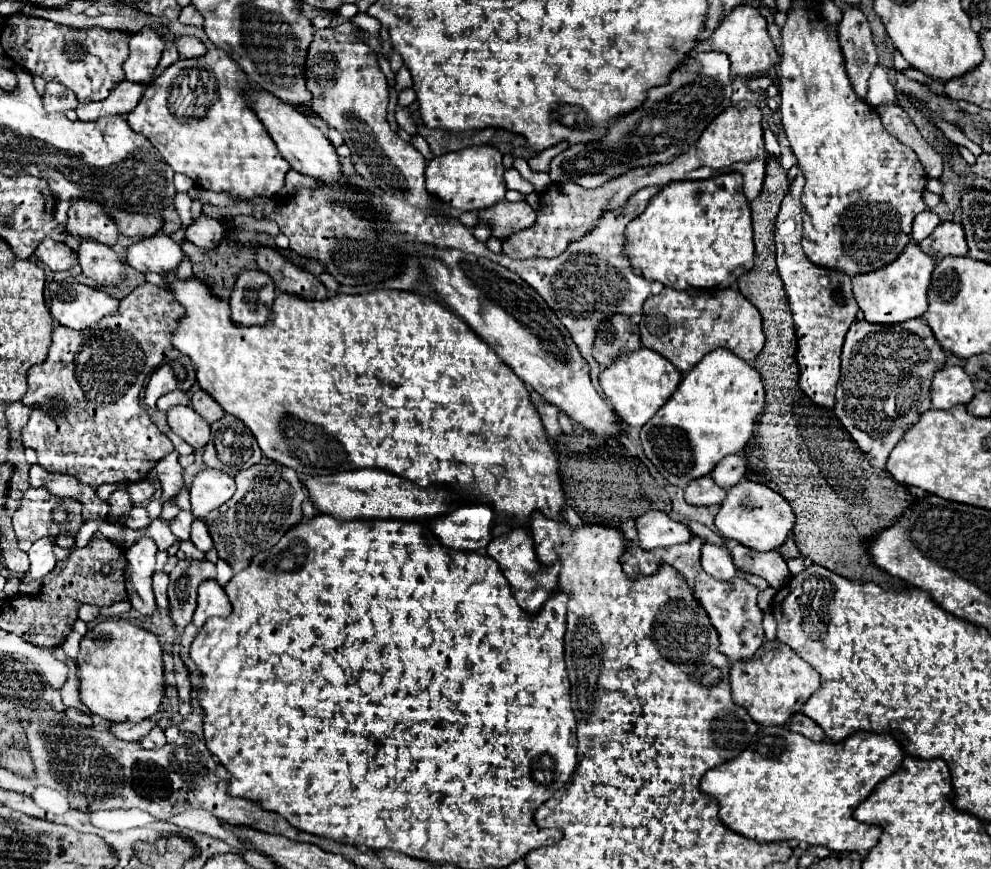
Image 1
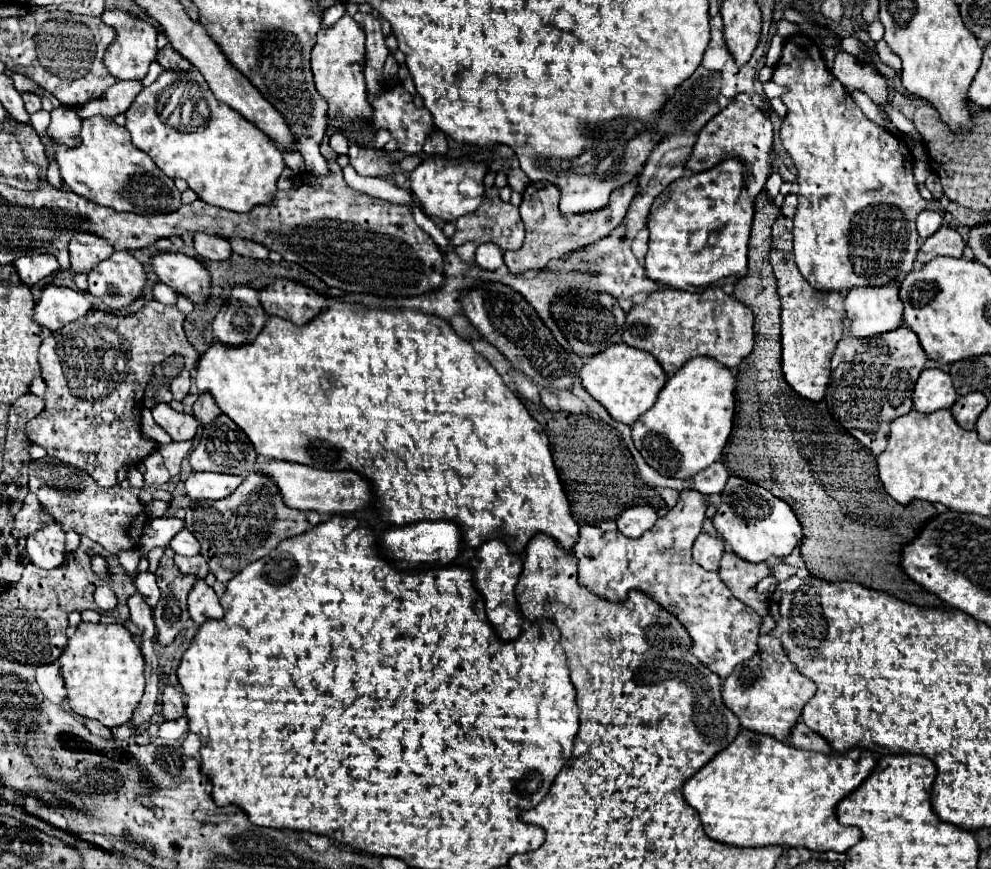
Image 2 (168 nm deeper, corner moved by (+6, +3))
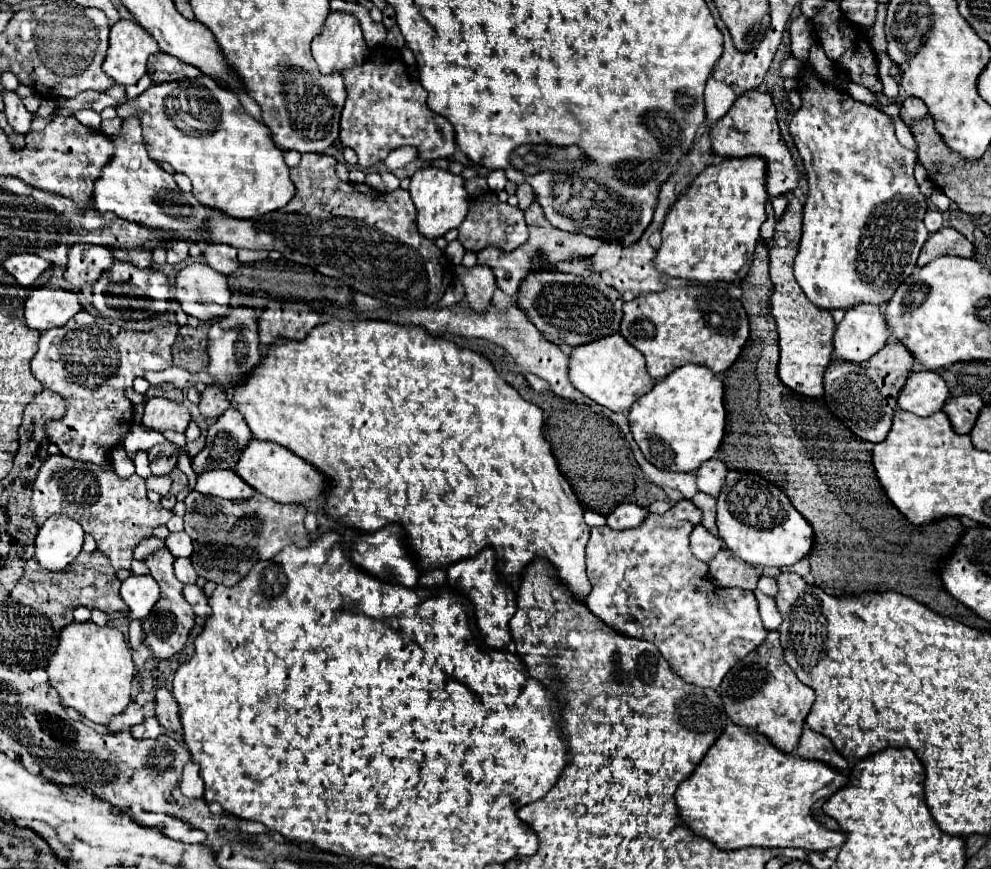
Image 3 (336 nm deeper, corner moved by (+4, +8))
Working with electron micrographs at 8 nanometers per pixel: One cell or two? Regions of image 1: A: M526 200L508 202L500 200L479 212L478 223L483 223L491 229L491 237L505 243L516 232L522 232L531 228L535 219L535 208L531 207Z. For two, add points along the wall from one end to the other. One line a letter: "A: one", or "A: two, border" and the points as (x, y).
A: one

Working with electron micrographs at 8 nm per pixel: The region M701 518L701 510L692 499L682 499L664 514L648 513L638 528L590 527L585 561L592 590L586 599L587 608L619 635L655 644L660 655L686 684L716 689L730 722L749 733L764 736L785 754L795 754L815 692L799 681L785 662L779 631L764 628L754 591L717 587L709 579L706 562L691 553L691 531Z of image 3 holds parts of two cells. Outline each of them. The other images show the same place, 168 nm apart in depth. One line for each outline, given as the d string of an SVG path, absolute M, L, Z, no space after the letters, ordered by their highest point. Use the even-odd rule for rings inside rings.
M682 499L664 514L648 513L638 528L615 530L607 525L590 527L585 561L586 576L592 590L586 605L592 614L619 635L655 644L660 655L686 684L718 690L727 672L764 642L768 630L761 621L754 591L717 587L709 579L706 562L691 553L691 531L701 518L701 510L692 499Z
M768 631L764 642L727 672L717 691L730 722L764 736L785 754L795 754L816 695L785 662L779 631Z

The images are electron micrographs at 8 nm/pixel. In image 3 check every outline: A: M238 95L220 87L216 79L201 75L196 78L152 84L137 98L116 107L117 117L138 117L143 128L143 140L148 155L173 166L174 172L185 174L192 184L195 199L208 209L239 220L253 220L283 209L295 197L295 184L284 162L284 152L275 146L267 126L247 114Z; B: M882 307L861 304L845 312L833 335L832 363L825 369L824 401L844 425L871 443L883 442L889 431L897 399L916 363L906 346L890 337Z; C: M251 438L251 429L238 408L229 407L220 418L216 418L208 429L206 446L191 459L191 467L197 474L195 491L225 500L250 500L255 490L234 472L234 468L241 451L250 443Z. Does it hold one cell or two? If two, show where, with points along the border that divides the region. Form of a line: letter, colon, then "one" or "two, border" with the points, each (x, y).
A: one
B: two, border (890, 337), (865, 361), (852, 363), (835, 360), (833, 362)
C: two, border (233, 470), (222, 468), (207, 469), (197, 475)

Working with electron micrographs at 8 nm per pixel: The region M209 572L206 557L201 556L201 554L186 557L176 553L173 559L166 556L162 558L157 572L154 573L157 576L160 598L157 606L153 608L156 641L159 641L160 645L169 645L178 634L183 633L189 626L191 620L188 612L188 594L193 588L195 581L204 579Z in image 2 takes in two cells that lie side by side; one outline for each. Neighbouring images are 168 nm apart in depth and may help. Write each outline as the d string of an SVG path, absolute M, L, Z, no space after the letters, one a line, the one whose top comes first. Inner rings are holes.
M176 553L172 560L177 564L181 573L186 576L198 577L198 580L204 579L210 572L208 564L206 564L206 557L201 556L201 554L186 557Z
M164 556L157 572L160 590L159 602L153 608L156 641L167 646L191 623L188 612L188 594L198 577L186 576L172 559Z

